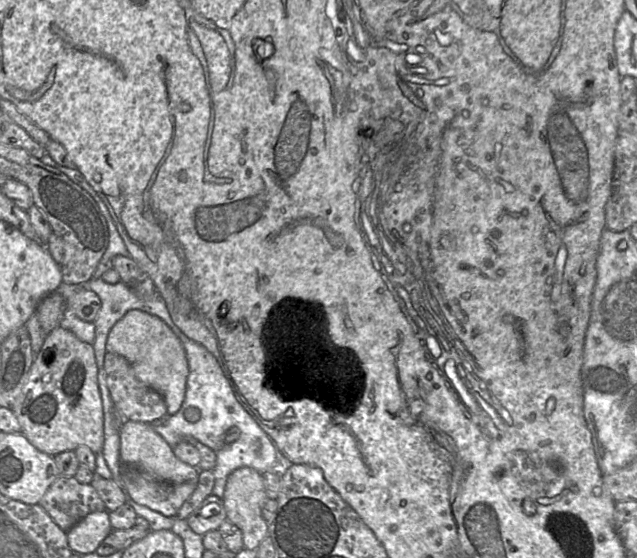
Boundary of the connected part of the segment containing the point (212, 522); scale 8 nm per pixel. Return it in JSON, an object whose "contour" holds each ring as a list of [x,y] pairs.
{"contour":[[[212,494],[186,519],[189,527],[199,535],[218,530],[225,520],[223,500]]]}

